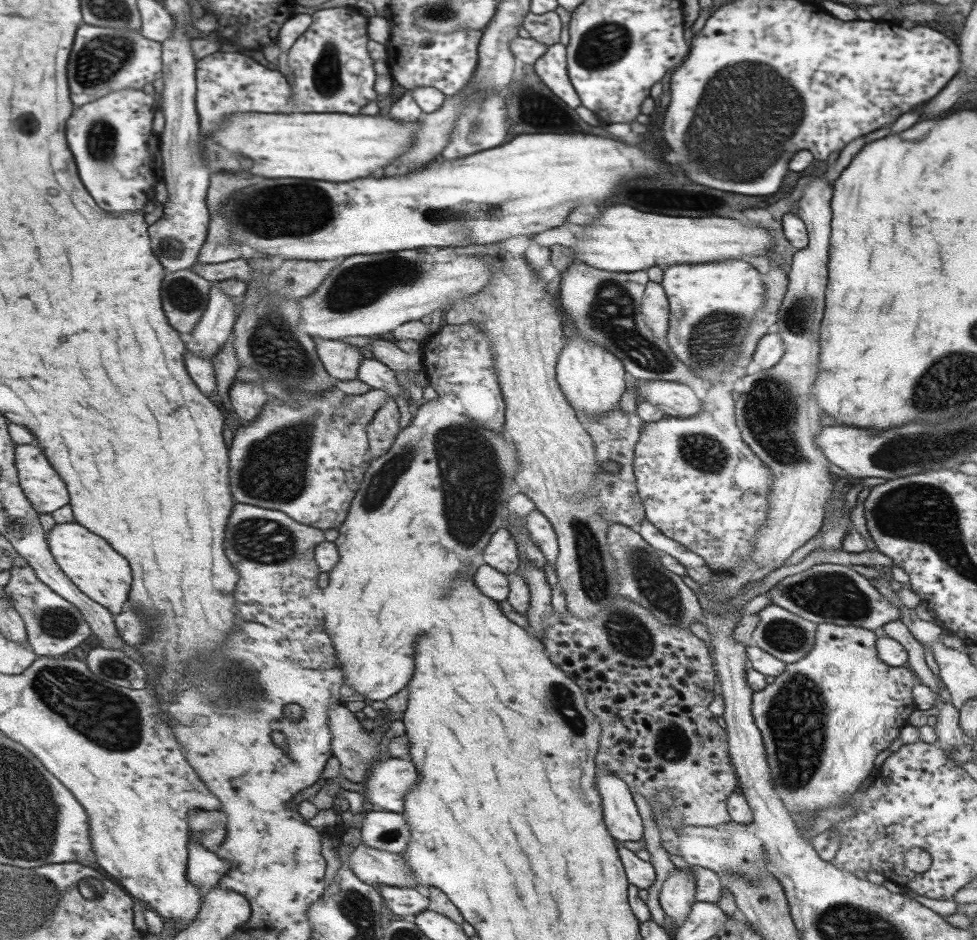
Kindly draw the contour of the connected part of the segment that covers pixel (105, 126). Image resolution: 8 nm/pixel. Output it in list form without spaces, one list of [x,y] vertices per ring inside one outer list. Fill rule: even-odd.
[[[142,90],[114,92],[94,104],[78,108],[70,118],[70,148],[74,148],[74,154],[78,156],[82,178],[86,180],[90,192],[94,192],[98,204],[116,216],[124,212],[141,213],[150,198],[154,197],[158,181],[154,179],[154,174],[146,174],[144,170],[146,166],[152,166],[150,138],[155,134],[158,99],[159,96]],[[112,168],[122,172],[110,172]]]

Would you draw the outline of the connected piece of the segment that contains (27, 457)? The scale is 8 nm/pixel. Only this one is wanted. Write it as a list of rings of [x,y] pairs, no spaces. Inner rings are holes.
[[[34,444],[19,445],[17,463],[22,486],[34,508],[42,515],[56,512],[73,502],[68,484],[42,448]]]

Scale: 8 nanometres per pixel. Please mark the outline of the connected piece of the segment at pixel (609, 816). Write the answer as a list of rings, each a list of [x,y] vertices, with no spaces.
[[[604,771],[596,776],[595,789],[600,792],[604,823],[613,837],[622,842],[638,842],[643,837],[642,820],[627,782]]]

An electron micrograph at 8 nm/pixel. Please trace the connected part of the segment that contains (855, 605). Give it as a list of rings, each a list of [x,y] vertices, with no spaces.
[[[822,563],[780,580],[767,595],[775,605],[816,624],[859,626],[876,630],[887,622],[901,620],[900,611],[863,575],[848,565]]]

